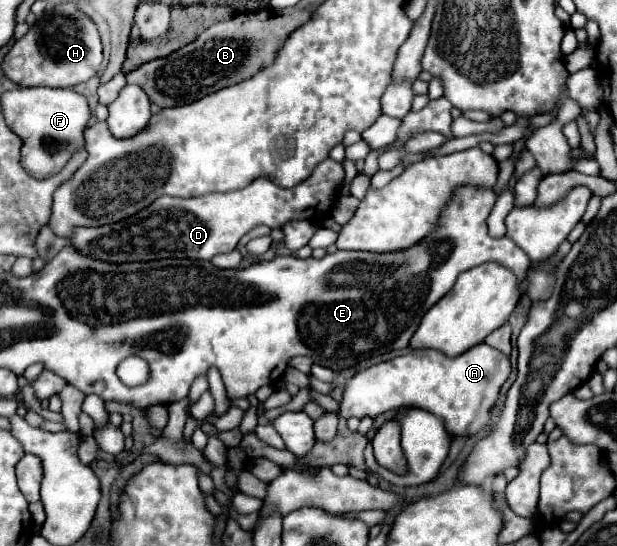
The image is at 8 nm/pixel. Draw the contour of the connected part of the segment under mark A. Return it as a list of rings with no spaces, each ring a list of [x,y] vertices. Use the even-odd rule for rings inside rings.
[[[479,343],[459,357],[447,357],[433,349],[415,349],[407,355],[371,365],[357,375],[353,375],[343,389],[343,399],[339,403],[339,415],[349,417],[371,417],[373,421],[389,411],[405,405],[415,405],[419,409],[431,411],[441,417],[445,429],[451,437],[475,435],[489,425],[491,409],[499,397],[501,385],[511,373],[509,357],[495,351],[487,343]],[[347,409],[367,409],[367,411],[347,411]]]

